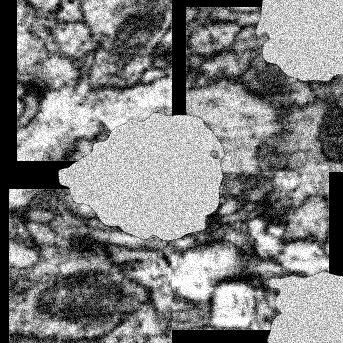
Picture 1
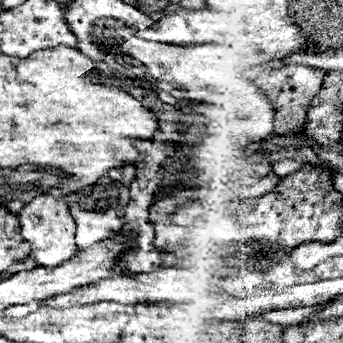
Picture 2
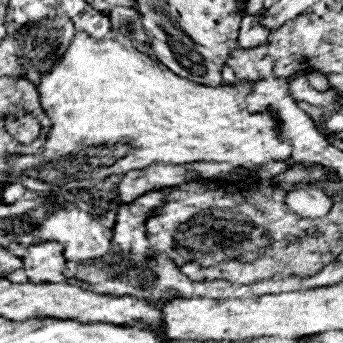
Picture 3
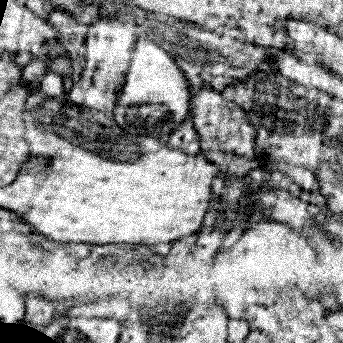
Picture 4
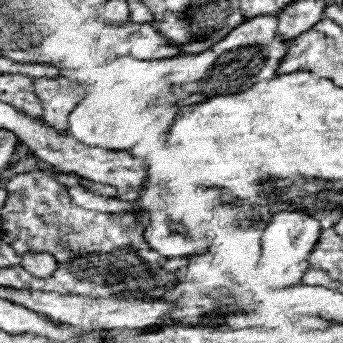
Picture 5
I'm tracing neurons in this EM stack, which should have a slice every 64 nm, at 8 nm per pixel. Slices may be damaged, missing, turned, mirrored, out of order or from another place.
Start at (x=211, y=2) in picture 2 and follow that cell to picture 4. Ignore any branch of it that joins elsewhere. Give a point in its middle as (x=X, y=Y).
(x=256, y=342)

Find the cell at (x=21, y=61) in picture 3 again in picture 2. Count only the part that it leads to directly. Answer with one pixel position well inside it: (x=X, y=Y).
(x=39, y=23)

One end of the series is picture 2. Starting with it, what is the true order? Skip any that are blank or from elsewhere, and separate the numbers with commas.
2, 5, 4, 1, 3

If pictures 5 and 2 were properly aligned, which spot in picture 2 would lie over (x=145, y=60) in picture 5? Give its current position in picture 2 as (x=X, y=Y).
(x=194, y=47)

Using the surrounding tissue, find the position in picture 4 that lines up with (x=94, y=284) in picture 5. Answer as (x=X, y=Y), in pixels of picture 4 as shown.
(x=311, y=101)

